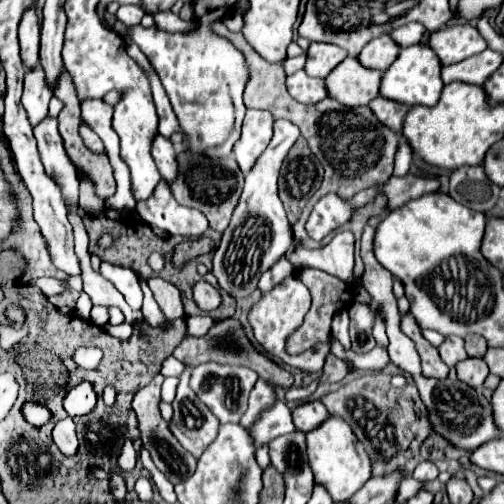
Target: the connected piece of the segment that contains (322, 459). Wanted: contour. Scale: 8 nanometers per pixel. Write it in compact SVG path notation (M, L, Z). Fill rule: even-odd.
M334 415L328 419L328 423L322 423L320 427L306 434L306 447L310 469L314 473L314 485L324 487L332 501L346 501L350 499L368 479L370 479L370 459L362 445L356 445L356 437L352 435L351 427L342 419L336 419Z

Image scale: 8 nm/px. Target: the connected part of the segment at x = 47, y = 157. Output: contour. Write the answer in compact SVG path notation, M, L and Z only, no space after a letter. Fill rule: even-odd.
M44 117L34 127L34 135L38 141L38 151L40 151L40 159L44 163L44 169L48 171L48 175L52 175L56 179L56 183L60 183L64 201L76 203L80 181L76 177L74 165L66 157L62 137L58 133L58 119L56 117Z

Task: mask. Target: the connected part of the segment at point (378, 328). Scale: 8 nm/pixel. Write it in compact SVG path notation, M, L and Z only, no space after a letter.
M376 311L376 319L374 319L374 327L372 327L372 335L374 335L376 343L380 343L380 345L388 345L388 337L386 337L386 331L384 331L384 319L380 317L378 311Z

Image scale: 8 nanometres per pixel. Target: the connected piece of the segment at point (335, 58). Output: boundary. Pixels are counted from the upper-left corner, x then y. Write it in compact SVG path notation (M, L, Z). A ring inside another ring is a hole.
M312 43L308 49L308 61L306 61L306 73L312 77L326 77L338 63L344 61L348 55L338 45L330 43Z

